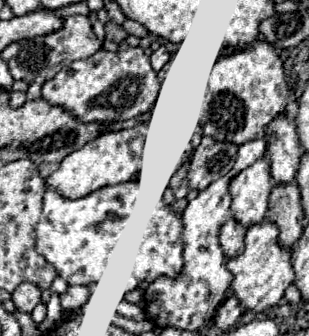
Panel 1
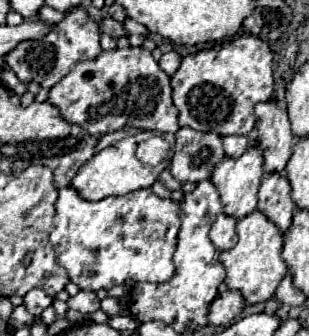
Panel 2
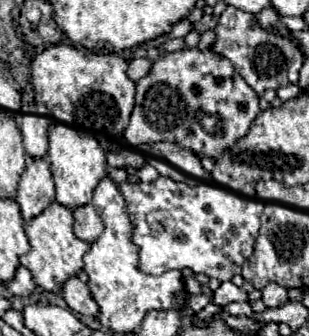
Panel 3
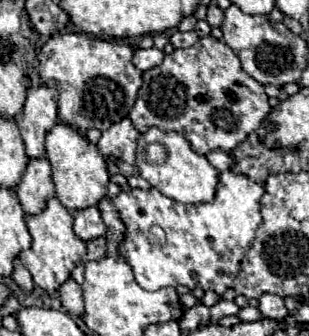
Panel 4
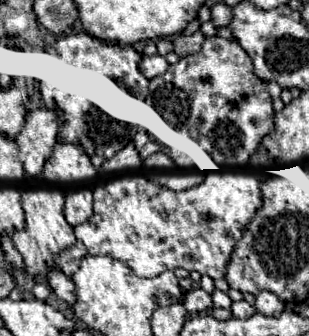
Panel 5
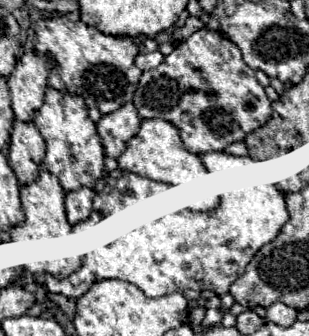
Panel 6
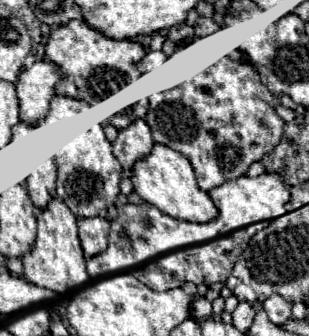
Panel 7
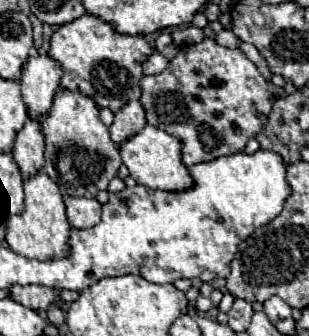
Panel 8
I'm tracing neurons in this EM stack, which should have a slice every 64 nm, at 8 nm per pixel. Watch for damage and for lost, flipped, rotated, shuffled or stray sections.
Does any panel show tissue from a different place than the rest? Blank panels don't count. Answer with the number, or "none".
none

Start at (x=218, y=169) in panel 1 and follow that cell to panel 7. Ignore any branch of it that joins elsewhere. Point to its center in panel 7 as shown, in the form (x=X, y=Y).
(x=133, y=143)

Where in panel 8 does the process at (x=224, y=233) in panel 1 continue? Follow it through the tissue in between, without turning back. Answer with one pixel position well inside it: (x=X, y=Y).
(x=83, y=212)

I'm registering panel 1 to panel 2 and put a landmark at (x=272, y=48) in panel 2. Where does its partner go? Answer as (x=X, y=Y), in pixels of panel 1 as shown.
(x=285, y=52)

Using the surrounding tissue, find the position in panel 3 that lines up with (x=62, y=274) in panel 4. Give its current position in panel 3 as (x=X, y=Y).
(x=61, y=270)

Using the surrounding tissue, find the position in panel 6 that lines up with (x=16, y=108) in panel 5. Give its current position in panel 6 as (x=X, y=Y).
(x=7, y=59)

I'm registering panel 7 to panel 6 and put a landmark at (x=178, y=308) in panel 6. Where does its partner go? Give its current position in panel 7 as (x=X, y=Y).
(x=181, y=303)

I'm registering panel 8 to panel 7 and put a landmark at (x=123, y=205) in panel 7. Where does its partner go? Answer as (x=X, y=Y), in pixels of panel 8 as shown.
(x=116, y=189)

